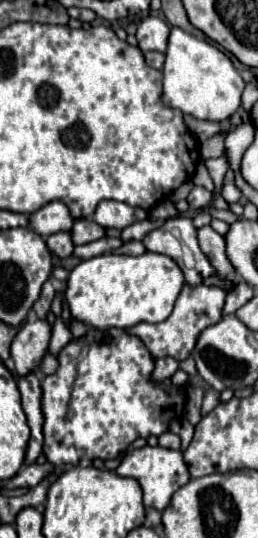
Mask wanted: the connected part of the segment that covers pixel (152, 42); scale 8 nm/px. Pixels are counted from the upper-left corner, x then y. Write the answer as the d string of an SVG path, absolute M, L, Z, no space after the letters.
M148 16L140 22L138 30L136 30L136 38L138 38L138 48L142 52L148 50L156 50L156 52L166 52L166 44L168 44L168 34L170 34L170 26L168 22L164 22L158 16Z

